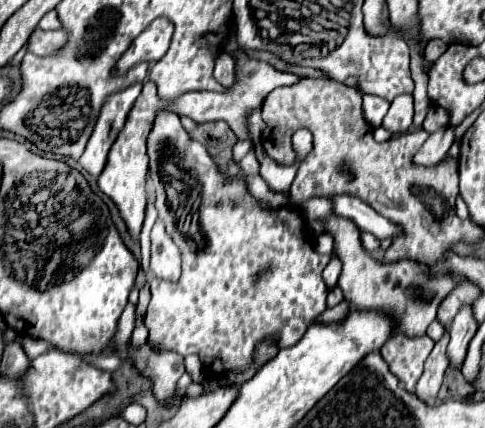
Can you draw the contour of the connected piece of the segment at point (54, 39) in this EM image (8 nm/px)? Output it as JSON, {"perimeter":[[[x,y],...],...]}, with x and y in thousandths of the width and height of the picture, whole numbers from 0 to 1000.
{"perimeter":[[[72,65],[72,75],[60,89],[60,121],[76,126],[76,131],[109,131],[134,103],[138,103],[138,75],[130,65],[105,70],[105,75],[89,75],[89,70]]]}

